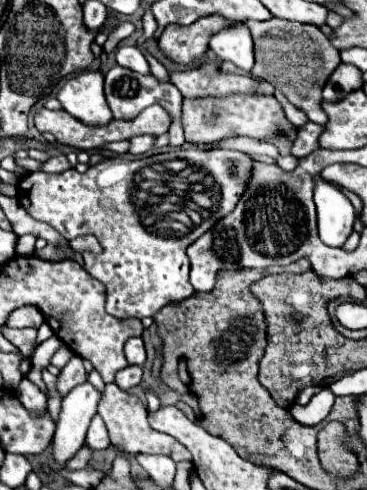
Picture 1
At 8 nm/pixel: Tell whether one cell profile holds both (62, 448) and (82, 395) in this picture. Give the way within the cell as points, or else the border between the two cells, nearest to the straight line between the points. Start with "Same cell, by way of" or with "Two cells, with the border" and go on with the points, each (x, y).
Same cell, by way of (69, 422)

